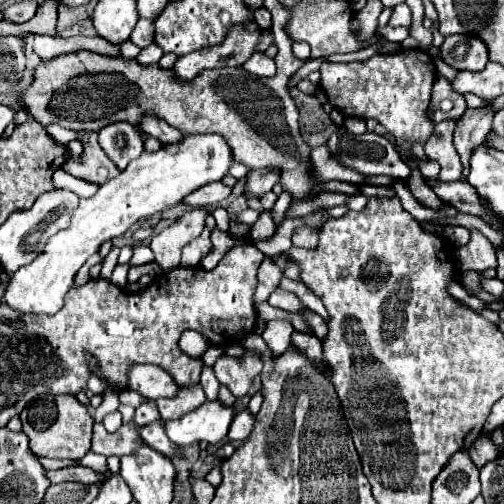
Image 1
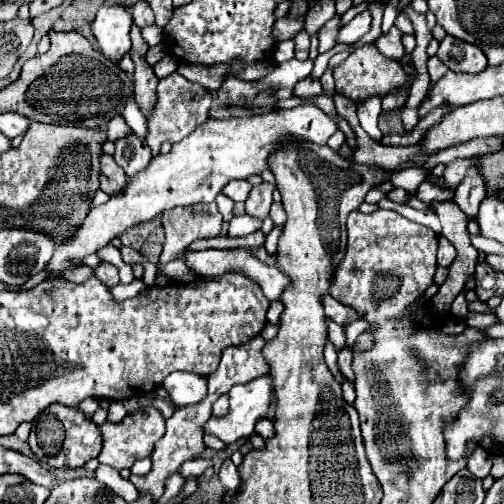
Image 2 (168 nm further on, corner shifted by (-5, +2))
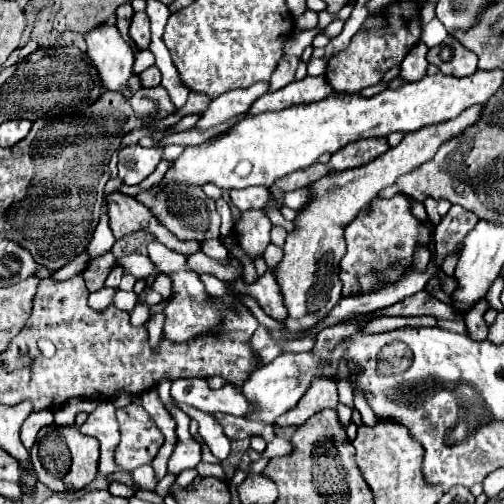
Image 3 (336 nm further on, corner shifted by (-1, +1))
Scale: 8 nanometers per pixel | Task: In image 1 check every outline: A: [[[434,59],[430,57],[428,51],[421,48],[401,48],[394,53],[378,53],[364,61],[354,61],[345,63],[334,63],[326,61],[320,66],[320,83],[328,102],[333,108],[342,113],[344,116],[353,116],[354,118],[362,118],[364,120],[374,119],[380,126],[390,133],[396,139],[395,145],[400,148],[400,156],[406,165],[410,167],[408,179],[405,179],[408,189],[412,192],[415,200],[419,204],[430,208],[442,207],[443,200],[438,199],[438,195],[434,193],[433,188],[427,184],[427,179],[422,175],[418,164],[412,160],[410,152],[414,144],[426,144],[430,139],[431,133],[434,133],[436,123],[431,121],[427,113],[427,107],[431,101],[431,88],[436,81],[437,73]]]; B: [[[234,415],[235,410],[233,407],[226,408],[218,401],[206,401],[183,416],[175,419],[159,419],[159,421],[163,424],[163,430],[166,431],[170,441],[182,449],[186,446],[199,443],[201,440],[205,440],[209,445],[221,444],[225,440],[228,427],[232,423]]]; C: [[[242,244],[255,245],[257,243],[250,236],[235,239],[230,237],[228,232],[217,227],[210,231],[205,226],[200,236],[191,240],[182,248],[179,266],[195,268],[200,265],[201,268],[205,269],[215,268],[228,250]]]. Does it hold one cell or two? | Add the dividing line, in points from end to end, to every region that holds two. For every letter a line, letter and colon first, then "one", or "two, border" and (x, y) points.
A: one
B: one
C: two, border (211, 231), (209, 237), (212, 248), (199, 264)

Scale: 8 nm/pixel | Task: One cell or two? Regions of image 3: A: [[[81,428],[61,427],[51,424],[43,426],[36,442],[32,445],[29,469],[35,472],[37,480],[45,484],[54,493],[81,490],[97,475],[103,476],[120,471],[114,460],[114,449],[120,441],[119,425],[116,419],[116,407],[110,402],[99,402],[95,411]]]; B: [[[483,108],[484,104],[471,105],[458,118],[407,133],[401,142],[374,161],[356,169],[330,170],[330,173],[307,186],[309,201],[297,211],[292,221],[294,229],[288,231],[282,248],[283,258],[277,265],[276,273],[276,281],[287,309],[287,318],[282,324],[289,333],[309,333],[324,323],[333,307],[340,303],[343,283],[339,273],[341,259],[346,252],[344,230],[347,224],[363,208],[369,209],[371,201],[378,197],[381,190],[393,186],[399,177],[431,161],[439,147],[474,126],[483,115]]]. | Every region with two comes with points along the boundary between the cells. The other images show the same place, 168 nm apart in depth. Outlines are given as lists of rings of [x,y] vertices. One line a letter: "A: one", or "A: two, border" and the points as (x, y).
A: two, border (80, 428), (82, 432), (95, 438), (99, 443), (98, 472)
B: one

